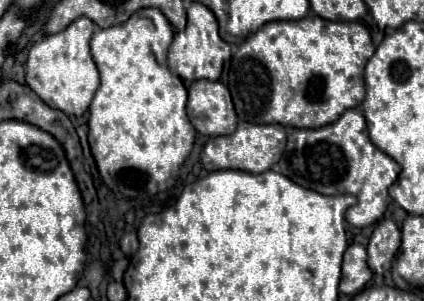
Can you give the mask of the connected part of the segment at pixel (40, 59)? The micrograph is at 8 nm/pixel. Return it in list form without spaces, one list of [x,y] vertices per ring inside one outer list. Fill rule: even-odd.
[[[82,16],[74,20],[64,32],[50,34],[30,48],[26,62],[26,84],[46,104],[50,104],[50,108],[58,108],[66,114],[82,116],[90,106],[100,84],[98,68],[90,54],[90,38],[94,30],[96,30],[94,22]]]

